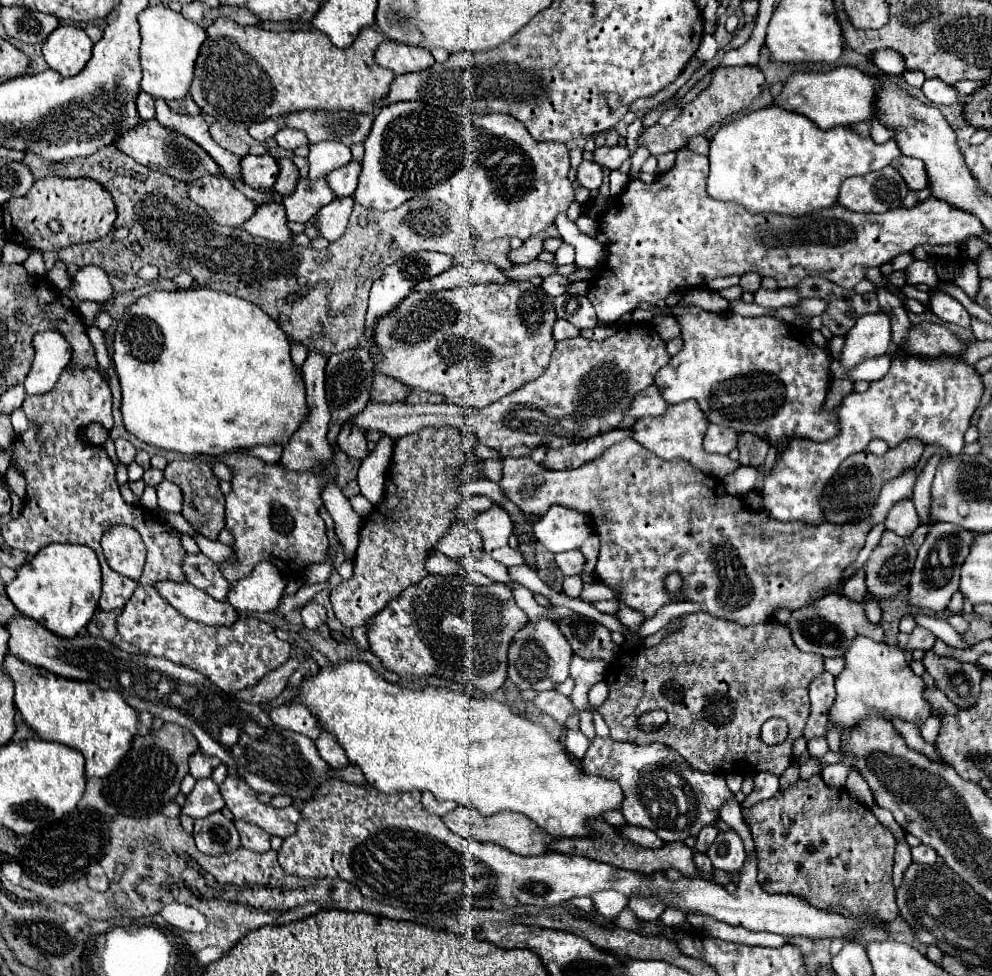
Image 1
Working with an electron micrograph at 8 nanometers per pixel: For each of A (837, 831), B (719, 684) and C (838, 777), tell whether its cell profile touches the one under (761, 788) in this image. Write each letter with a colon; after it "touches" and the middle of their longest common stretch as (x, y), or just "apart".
A: touches (762, 801)
B: touches (767, 772)
C: apart

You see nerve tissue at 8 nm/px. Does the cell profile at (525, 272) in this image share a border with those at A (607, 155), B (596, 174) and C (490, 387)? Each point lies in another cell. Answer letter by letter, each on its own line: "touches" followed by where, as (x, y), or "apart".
A: apart
B: apart
C: touches (528, 281)

